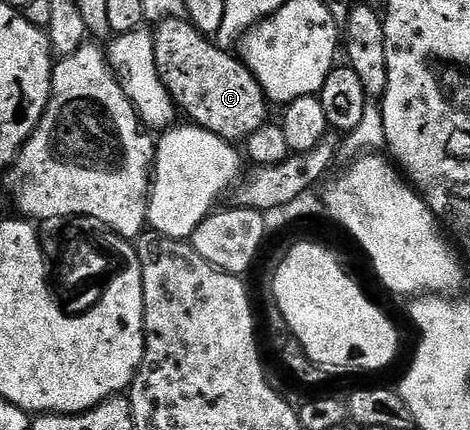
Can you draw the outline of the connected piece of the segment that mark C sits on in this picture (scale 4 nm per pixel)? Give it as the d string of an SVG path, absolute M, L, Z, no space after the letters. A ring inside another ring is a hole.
M191 18L185 19L163 19L155 24L152 31L154 41L154 65L158 65L158 77L162 85L166 85L168 92L172 94L172 101L181 112L189 115L195 126L206 129L218 137L222 137L233 145L243 144L258 129L269 122L270 104L264 96L262 85L250 73L250 69L231 50L217 45L209 36L194 26Z

